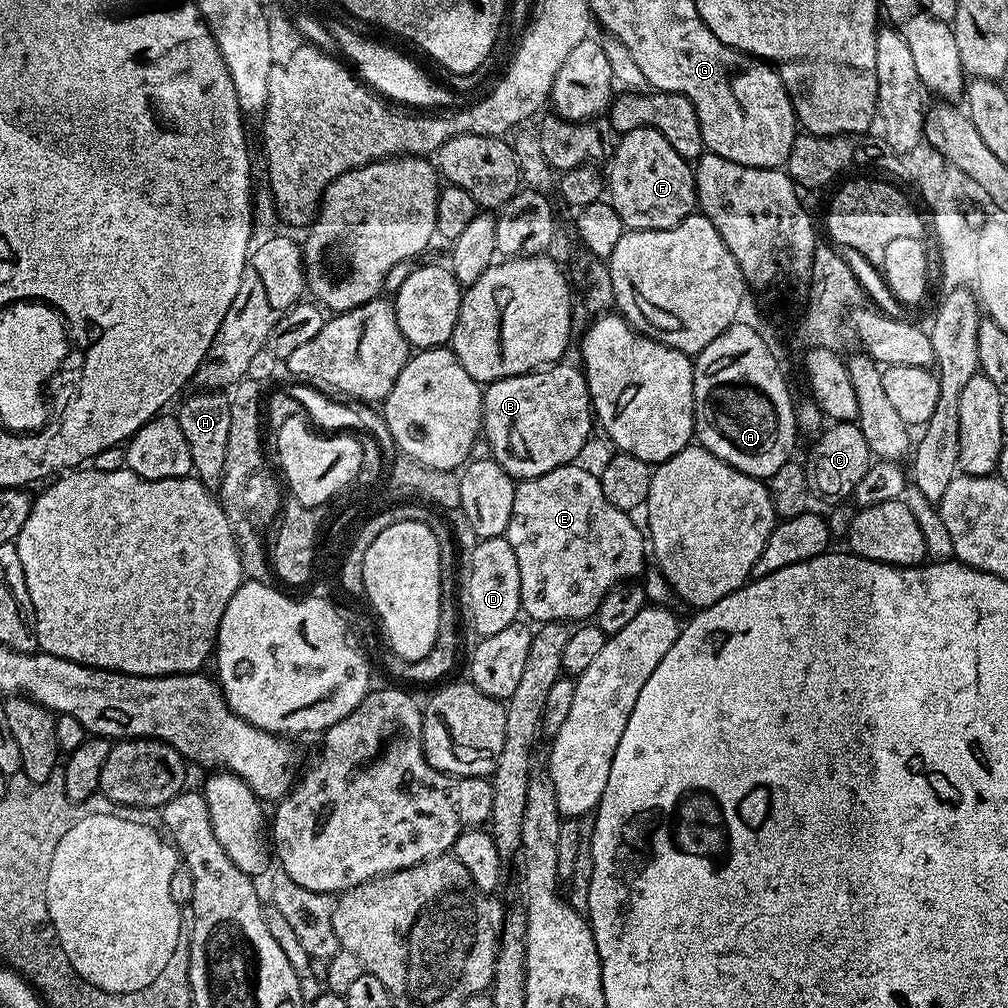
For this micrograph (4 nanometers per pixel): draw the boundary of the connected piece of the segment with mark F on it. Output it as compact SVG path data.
M653 128L623 133L611 153L612 169L606 172L606 192L625 229L666 230L693 215L697 207L694 168Z

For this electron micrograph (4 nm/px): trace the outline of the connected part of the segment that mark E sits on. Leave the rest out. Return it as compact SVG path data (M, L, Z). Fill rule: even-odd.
M579 463L564 464L560 468L550 470L538 478L521 480L516 485L514 494L514 510L508 523L506 539L510 542L510 550L514 550L514 558L518 558L518 574L520 575L520 606L523 615L529 621L536 620L540 624L554 624L557 622L584 622L589 618L595 617L599 604L606 594L616 585L623 585L625 582L632 582L637 579L639 572L644 568L644 556L646 560L646 536L638 525L632 521L633 517L627 512L618 510L606 502L602 494L599 475L595 471L587 472L584 468L579 468Z

